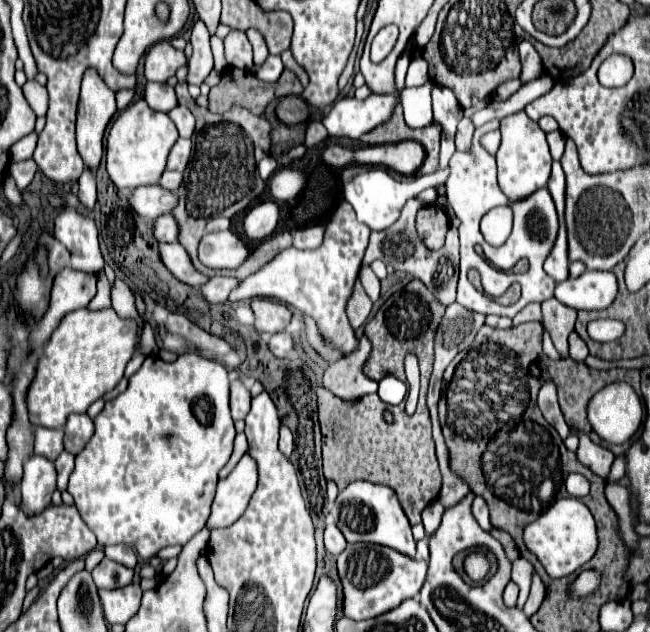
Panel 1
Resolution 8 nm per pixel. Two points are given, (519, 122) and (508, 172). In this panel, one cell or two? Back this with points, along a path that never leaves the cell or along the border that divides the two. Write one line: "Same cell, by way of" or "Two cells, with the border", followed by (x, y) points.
Same cell, by way of (514, 148)

